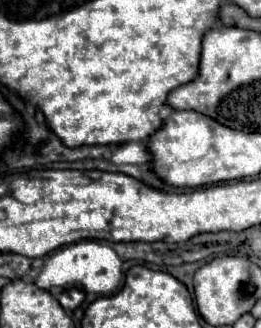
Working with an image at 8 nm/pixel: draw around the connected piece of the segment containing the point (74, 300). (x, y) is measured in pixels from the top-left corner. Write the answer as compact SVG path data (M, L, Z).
M71 287L71 289L65 289L59 297L59 303L65 307L65 309L77 309L85 299L85 291L83 289L77 289L77 287Z

